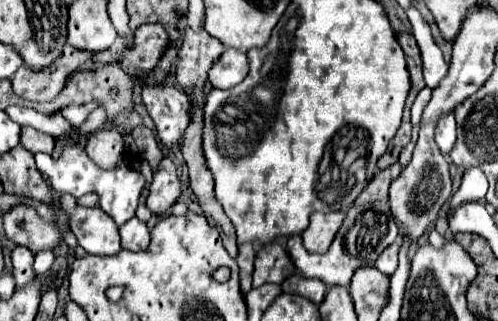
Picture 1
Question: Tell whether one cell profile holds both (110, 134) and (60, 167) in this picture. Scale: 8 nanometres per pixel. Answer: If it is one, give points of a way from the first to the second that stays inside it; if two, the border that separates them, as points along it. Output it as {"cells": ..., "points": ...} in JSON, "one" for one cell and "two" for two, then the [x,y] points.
{"cells":"two","points":[[83,143],[86,153],[92,158],[92,161],[104,169],[116,167],[120,163],[121,154],[126,151]]}

